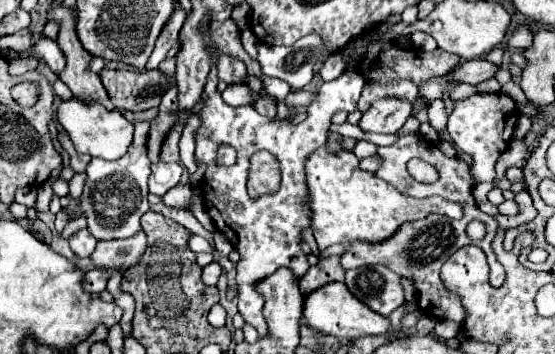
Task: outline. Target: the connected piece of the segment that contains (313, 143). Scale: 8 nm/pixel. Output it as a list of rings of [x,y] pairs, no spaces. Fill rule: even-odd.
[[[205,16],[201,20],[201,34],[205,36],[205,44],[211,52],[211,72],[207,76],[207,84],[205,84],[205,90],[203,90],[203,108],[197,112],[199,118],[201,118],[201,126],[197,128],[195,132],[195,164],[203,162],[207,168],[205,168],[205,174],[203,174],[203,180],[201,180],[201,190],[203,190],[203,198],[205,198],[205,208],[215,224],[215,228],[227,238],[227,242],[239,252],[239,262],[237,262],[237,286],[239,286],[239,312],[241,316],[245,318],[247,324],[255,326],[259,336],[265,336],[265,318],[263,318],[263,304],[265,304],[265,298],[263,294],[257,292],[255,284],[261,282],[263,278],[267,278],[269,274],[273,274],[277,268],[289,268],[293,272],[293,278],[295,280],[301,280],[305,276],[305,272],[309,270],[309,262],[307,262],[307,254],[303,252],[301,248],[301,232],[305,228],[311,226],[311,210],[309,210],[309,192],[307,192],[307,178],[305,178],[305,162],[309,158],[311,152],[315,152],[317,148],[321,148],[327,140],[327,134],[329,134],[329,124],[331,124],[331,116],[339,110],[345,110],[345,112],[355,112],[357,110],[357,100],[359,100],[359,94],[361,94],[361,88],[365,86],[365,80],[361,76],[361,72],[357,68],[347,68],[337,80],[331,80],[331,82],[325,82],[321,88],[319,88],[319,94],[315,98],[315,102],[309,106],[309,116],[307,120],[299,122],[299,124],[289,124],[287,120],[271,120],[271,118],[265,118],[261,116],[255,108],[249,108],[249,106],[229,106],[223,102],[219,90],[217,90],[217,84],[219,84],[219,78],[217,78],[217,60],[221,56],[219,50],[215,50],[211,38],[207,36],[207,26],[211,22],[211,16]],[[223,144],[229,144],[237,150],[237,164],[227,168],[227,166],[217,166],[217,148],[223,146]],[[259,150],[267,150],[271,152],[277,162],[279,162],[279,170],[281,170],[281,188],[277,194],[267,194],[259,200],[251,200],[249,194],[247,194],[247,180],[249,180],[249,166],[251,166],[251,156]]]

